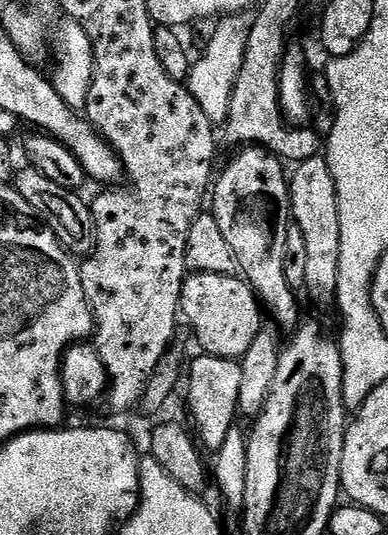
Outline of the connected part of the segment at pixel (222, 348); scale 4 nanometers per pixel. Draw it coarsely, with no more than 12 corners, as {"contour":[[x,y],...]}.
{"contour":[[191,273],[180,310],[209,356],[239,360],[261,327],[236,274]]}

